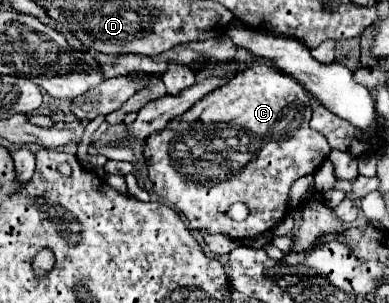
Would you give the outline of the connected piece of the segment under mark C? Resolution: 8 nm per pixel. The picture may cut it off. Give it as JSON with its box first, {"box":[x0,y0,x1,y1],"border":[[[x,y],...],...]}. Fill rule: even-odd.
{"box":[143,63,331,239],"border":[[[253,63],[245,71],[237,73],[229,83],[213,91],[213,95],[207,95],[183,115],[171,119],[163,131],[145,141],[143,153],[147,157],[153,191],[175,205],[177,211],[187,217],[191,229],[207,231],[211,235],[221,233],[231,239],[247,239],[269,233],[287,215],[289,187],[293,181],[319,169],[331,151],[327,139],[309,127],[311,115],[311,93],[307,93],[295,77],[267,63]],[[193,123],[199,123],[199,127],[191,129]],[[211,123],[233,123],[231,127],[237,131],[209,131]],[[233,201],[247,203],[249,217],[245,221],[237,223],[225,215]]]}

